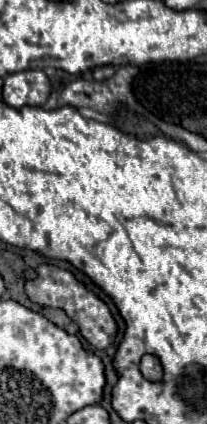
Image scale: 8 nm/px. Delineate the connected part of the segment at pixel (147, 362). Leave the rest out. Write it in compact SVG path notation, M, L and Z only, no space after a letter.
M144 355L141 359L140 369L146 379L157 382L162 380L161 363L154 355Z

